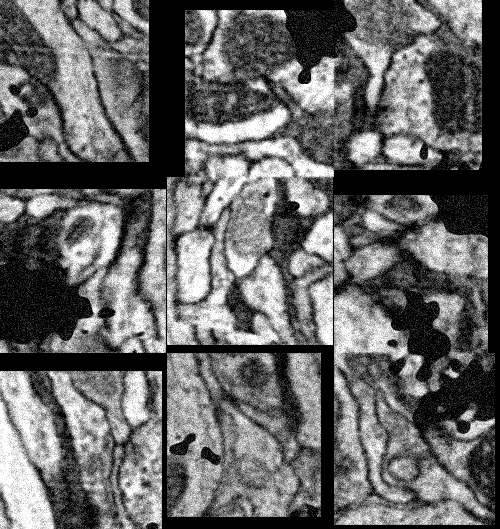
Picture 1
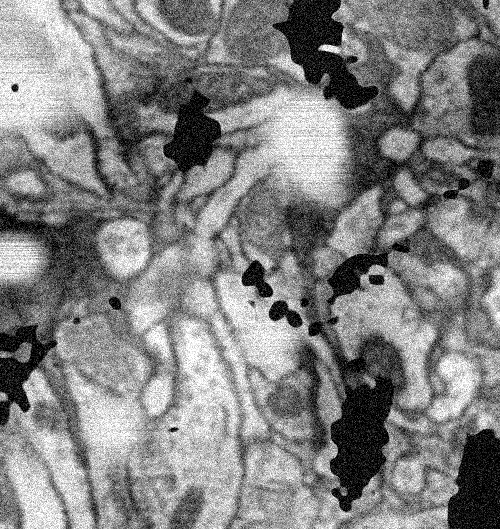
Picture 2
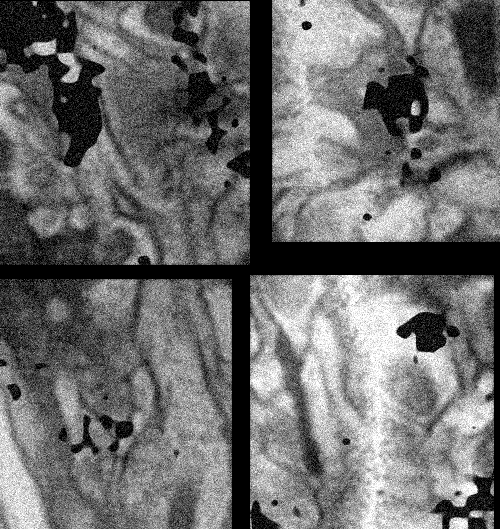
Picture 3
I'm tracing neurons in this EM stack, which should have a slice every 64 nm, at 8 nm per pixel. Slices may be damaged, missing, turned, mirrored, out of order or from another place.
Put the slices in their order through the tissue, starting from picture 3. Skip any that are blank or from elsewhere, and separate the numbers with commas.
3, 1, 2

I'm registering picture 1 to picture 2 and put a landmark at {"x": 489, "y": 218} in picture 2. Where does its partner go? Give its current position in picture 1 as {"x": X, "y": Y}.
{"x": 478, "y": 249}

